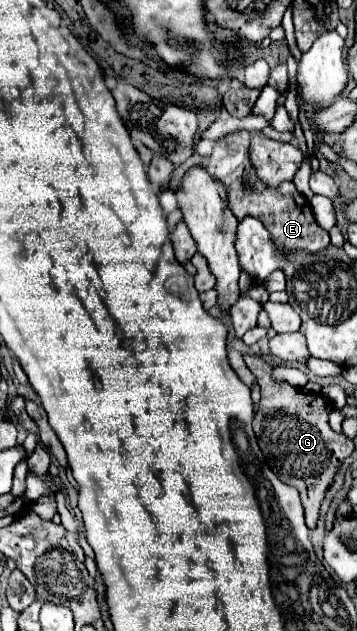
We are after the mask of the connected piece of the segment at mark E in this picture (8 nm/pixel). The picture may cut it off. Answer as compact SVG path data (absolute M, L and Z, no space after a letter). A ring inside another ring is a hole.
M238 131L232 135L226 135L224 139L216 141L214 151L210 155L210 163L206 171L224 183L228 191L228 207L236 215L236 219L244 219L244 215L252 215L254 219L260 219L264 227L268 229L272 243L276 247L278 257L286 257L290 253L316 253L330 245L330 237L324 229L320 229L312 217L312 207L304 195L298 193L296 185L292 181L284 181L278 189L266 189L258 179L248 159L248 145L250 135L248 131Z

